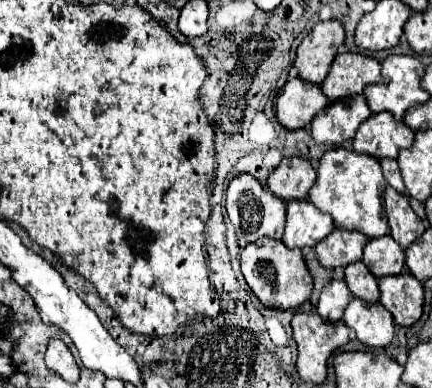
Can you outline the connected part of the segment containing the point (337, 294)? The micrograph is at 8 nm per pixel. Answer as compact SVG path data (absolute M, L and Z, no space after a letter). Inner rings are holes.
M330 280L320 294L318 314L328 322L338 322L344 314L346 304L352 300L352 294L344 280Z

